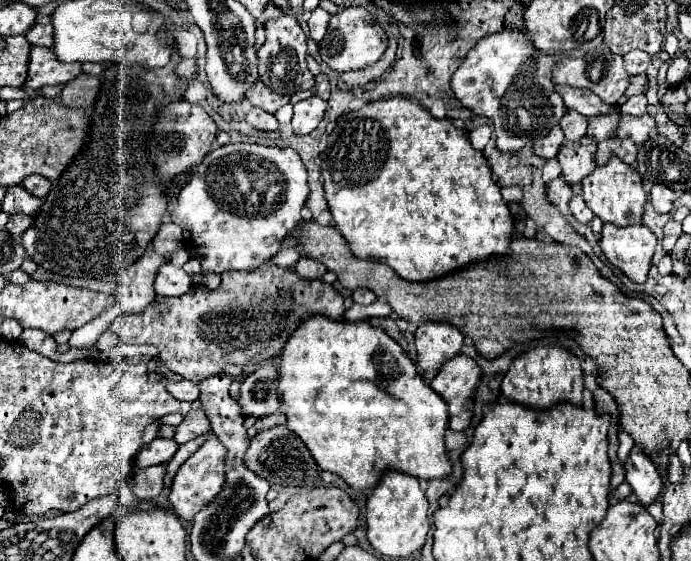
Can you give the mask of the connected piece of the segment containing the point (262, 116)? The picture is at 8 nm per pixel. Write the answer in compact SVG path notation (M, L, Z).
M253 107L249 113L247 113L247 123L255 129L261 129L261 131L275 131L277 129L277 119L275 115L263 111L261 107Z

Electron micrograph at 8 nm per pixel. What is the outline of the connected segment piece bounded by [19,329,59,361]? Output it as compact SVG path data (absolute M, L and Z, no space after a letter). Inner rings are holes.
M24 329L19 341L23 345L27 345L27 349L33 349L33 351L37 351L37 353L53 359L53 361L55 361L55 357L59 357L55 339L39 329Z

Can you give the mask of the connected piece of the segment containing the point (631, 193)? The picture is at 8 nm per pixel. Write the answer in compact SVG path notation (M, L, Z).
M611 157L603 167L599 165L591 175L587 175L581 181L581 193L583 193L587 207L603 223L613 223L613 225L619 225L619 227L641 223L647 193L643 191L641 175L635 169L631 169L629 165L625 165L623 161L617 161L615 157Z

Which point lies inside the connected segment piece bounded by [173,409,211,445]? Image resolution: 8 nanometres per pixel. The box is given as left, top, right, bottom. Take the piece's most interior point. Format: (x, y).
(195, 423)

